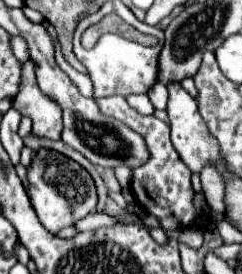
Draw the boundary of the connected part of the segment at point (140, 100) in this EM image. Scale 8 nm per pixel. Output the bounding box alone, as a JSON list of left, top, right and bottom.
[127,95,155,115]

